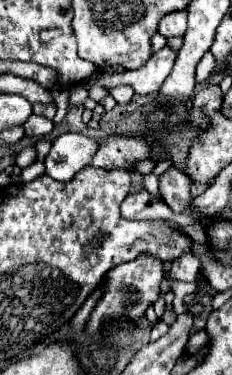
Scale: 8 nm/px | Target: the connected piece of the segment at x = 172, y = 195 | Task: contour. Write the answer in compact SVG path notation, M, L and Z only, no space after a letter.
M176 167L166 169L166 173L160 175L160 183L158 183L158 191L160 197L166 205L170 205L170 209L174 209L176 213L182 213L190 207L190 179Z

